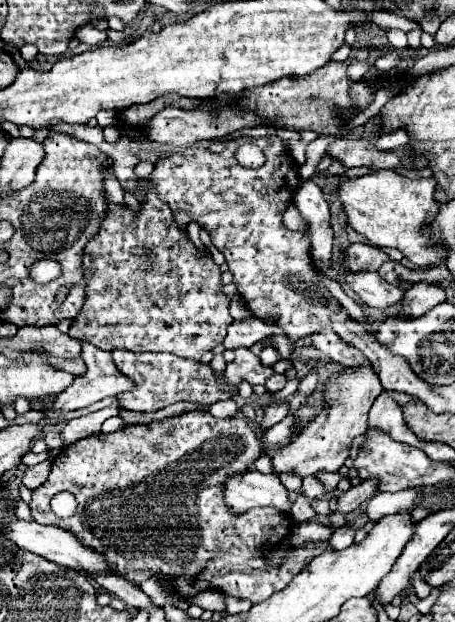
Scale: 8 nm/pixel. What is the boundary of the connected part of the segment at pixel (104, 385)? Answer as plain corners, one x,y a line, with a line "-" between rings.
85,343
85,349
83,349
83,361
87,365
87,371
85,375
81,377
75,377
73,385
69,389
65,389
63,393
59,393
53,401
53,405
49,409
43,411
43,419
47,421
53,421
57,417
61,417
63,413
69,413
69,411
75,411
75,409
83,409
83,407
89,407
105,397
111,397
111,395
119,395
119,393
125,393
129,389
135,389
135,381
131,381
127,375
123,375
121,371
117,371
115,363
113,363
113,357
109,351
103,351
103,349
97,349
95,345
87,345

